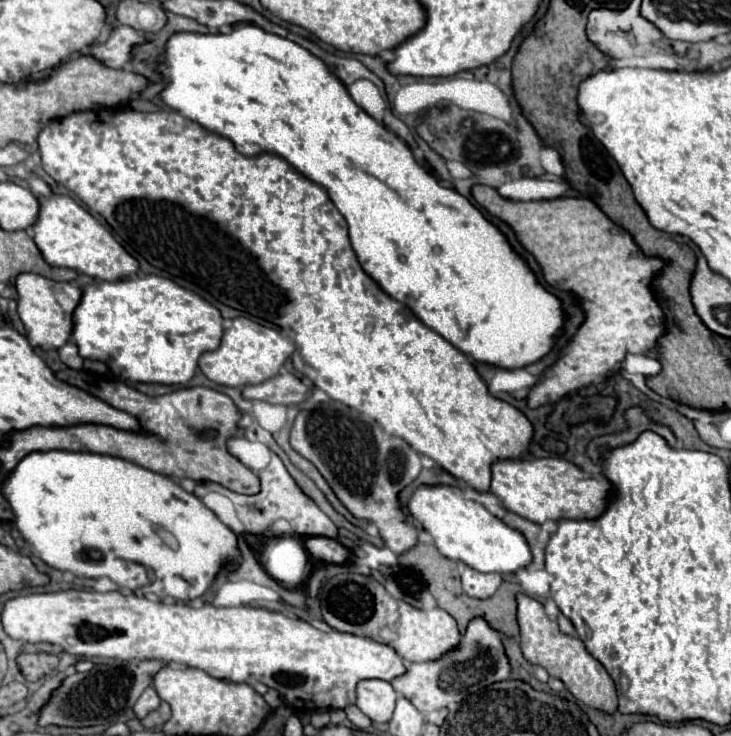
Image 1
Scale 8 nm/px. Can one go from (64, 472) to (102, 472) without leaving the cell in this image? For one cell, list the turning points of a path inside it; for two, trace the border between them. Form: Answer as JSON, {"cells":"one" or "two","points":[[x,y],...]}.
{"cells":"one","points":[[77,472]]}

